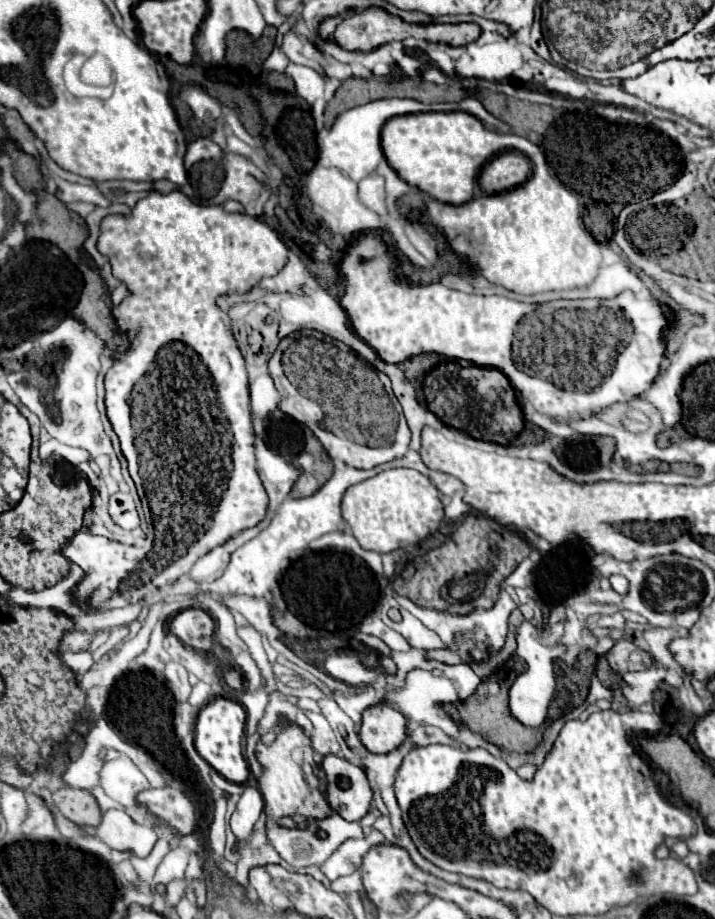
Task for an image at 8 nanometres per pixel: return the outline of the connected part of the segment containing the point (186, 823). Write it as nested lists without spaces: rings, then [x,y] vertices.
[[[164,786],[156,790],[144,790],[136,796],[136,802],[142,806],[146,804],[146,810],[160,818],[164,824],[174,828],[180,836],[186,836],[196,826],[196,808],[192,800],[176,788]]]

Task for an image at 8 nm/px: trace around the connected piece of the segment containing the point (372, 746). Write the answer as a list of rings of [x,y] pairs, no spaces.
[[[388,704],[370,706],[362,716],[362,744],[374,754],[386,754],[406,740],[406,720]]]

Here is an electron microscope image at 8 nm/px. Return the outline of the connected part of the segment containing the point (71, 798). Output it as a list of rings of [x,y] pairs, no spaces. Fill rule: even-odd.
[[[56,790],[54,794],[54,802],[58,806],[58,810],[68,818],[72,820],[74,824],[82,826],[82,824],[100,824],[100,808],[98,808],[98,802],[96,798],[92,796],[92,792],[88,790]],[[94,814],[94,818],[90,816]]]

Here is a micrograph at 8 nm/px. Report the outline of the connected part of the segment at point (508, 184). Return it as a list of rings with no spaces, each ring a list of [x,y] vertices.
[[[504,152],[488,162],[478,178],[482,192],[494,194],[524,184],[532,172],[530,160],[520,152]]]

